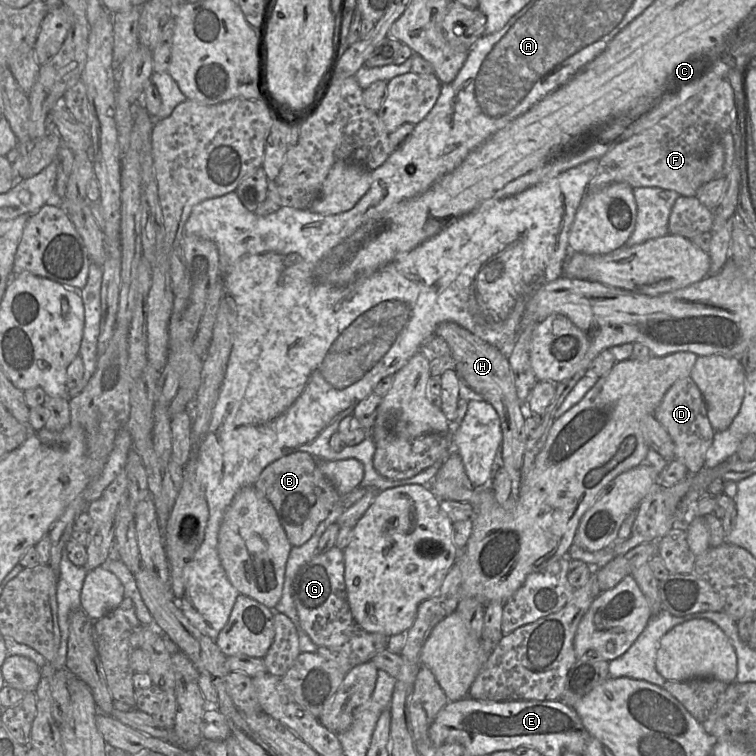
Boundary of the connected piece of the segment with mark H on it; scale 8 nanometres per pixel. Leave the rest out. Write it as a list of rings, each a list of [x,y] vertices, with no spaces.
[[[445,321],[435,328],[435,336],[443,338],[451,349],[454,370],[461,382],[490,403],[497,412],[502,431],[501,465],[520,469],[527,441],[521,402],[515,388],[508,358],[495,346],[483,341],[455,322]]]

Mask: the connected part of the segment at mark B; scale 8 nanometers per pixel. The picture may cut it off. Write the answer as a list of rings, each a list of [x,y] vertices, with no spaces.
[[[294,452],[269,464],[259,475],[254,487],[273,505],[287,538],[293,547],[306,543],[324,521],[341,496],[322,474],[315,457]]]

